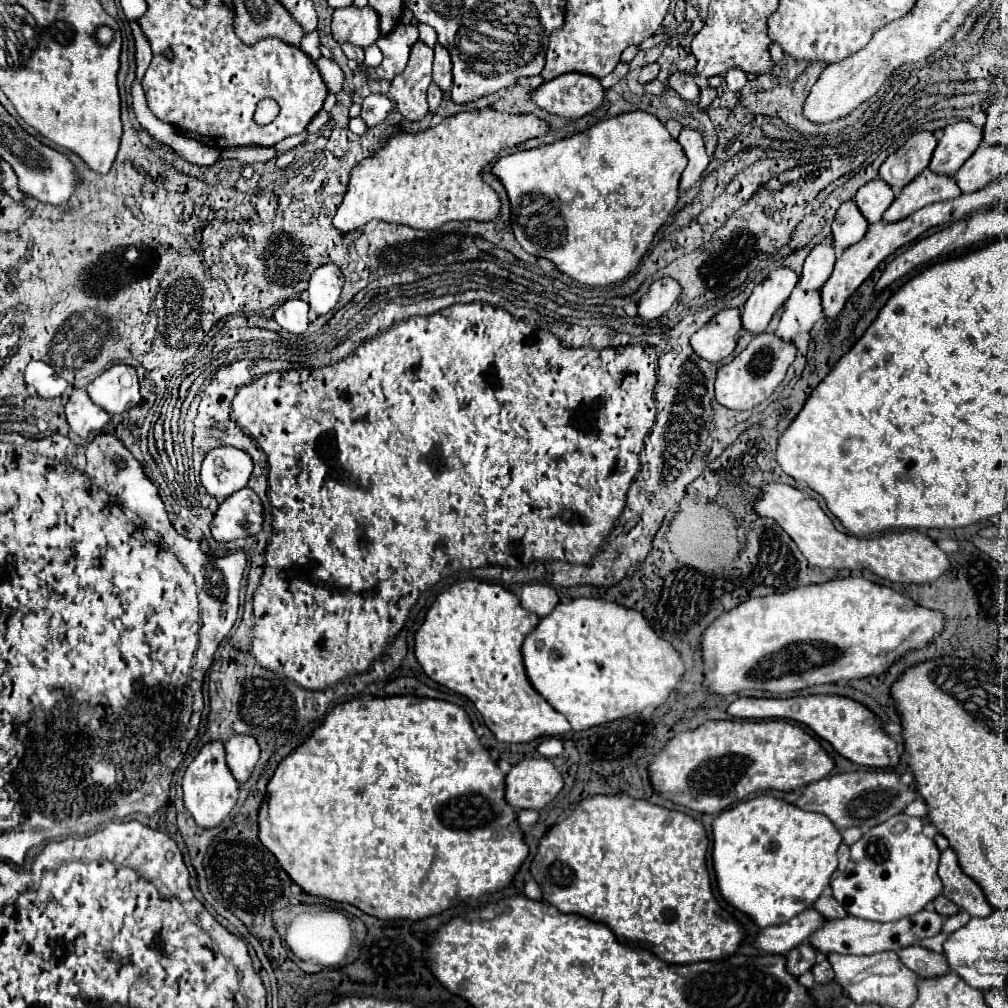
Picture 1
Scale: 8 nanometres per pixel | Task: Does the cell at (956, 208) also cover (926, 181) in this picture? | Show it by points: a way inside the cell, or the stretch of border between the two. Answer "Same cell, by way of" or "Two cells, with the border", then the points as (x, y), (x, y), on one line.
Two cells, with the border (907, 217), (919, 211), (922, 207), (926, 207), (926, 205), (956, 199), (956, 197), (962, 194)

